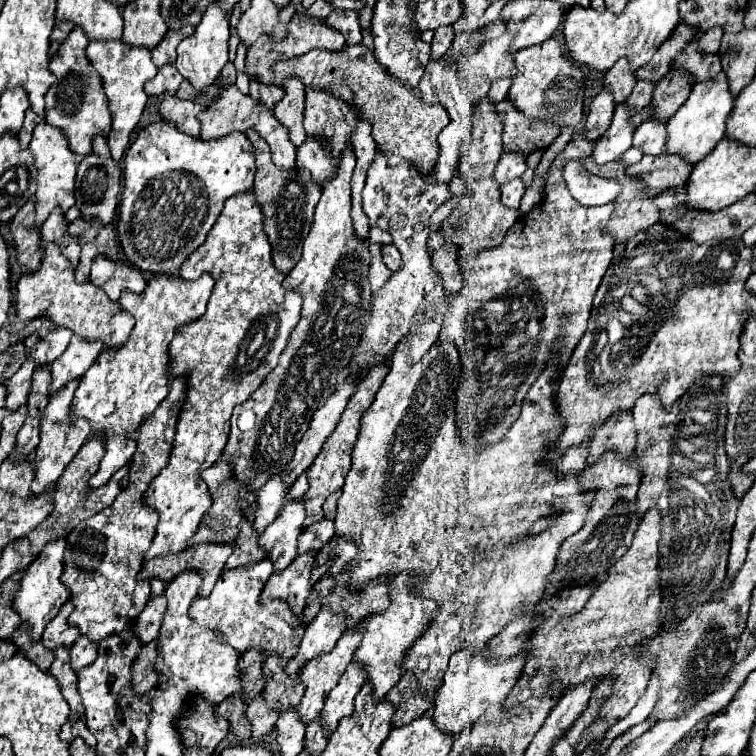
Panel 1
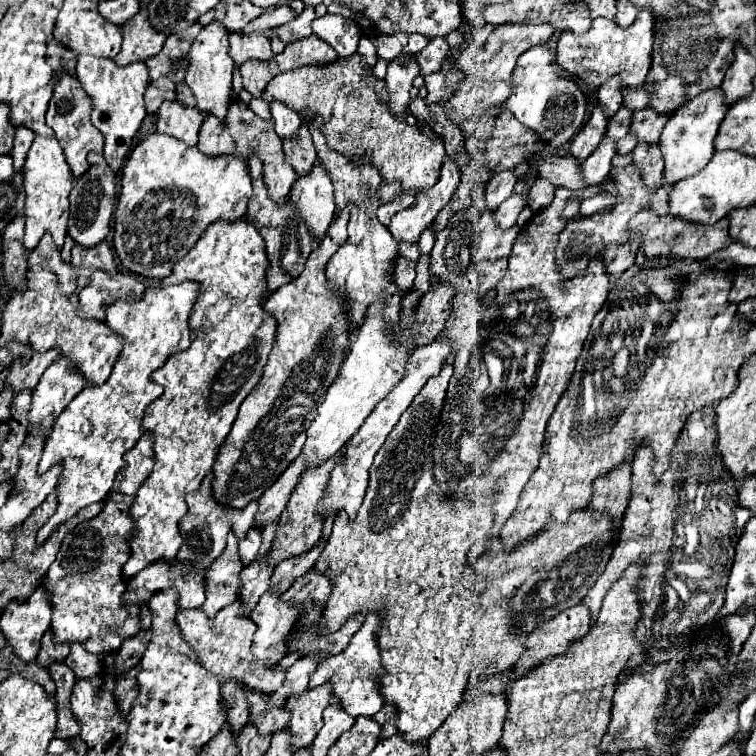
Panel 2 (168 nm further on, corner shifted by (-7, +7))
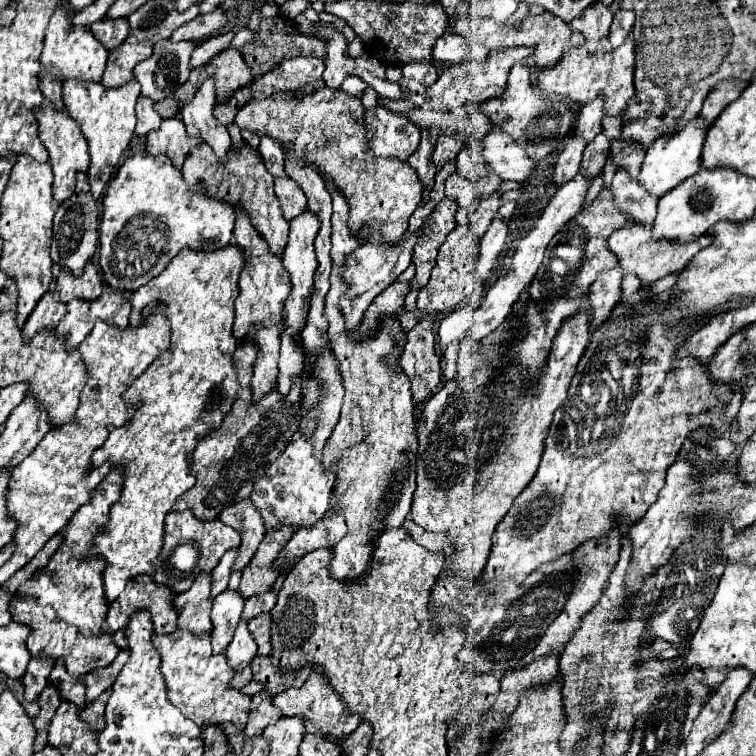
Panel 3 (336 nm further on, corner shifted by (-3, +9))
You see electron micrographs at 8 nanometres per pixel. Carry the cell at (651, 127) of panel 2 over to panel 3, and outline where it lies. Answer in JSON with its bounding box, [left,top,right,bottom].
[610,140,644,178]

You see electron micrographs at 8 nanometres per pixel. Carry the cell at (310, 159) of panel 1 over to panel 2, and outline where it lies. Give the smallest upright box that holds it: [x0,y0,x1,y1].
[292,162,334,240]

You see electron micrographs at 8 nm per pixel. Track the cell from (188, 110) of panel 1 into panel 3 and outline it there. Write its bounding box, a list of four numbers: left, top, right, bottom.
[146,118,200,170]

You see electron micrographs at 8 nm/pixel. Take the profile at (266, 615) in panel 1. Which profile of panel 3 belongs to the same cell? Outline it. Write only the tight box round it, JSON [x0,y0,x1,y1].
[154,630,252,730]

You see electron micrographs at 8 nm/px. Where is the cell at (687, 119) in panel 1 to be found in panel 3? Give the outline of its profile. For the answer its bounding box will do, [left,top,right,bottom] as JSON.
[638,118,706,198]

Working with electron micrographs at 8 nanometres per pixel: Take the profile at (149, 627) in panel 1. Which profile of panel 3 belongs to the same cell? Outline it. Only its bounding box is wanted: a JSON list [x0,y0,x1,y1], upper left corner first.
[84,652,128,702]

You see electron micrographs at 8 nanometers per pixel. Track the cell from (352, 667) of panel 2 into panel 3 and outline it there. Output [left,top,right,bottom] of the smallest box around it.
[272,672,360,742]

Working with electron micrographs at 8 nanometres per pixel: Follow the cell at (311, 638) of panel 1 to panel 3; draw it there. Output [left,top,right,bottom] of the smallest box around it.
[244,692,280,736]

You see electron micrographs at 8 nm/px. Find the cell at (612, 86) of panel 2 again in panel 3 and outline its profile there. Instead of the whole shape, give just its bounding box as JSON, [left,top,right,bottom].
[574,98,602,142]

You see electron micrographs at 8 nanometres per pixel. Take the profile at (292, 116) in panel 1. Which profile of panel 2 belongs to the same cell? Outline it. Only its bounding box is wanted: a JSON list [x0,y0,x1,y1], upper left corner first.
[284,122,316,176]

